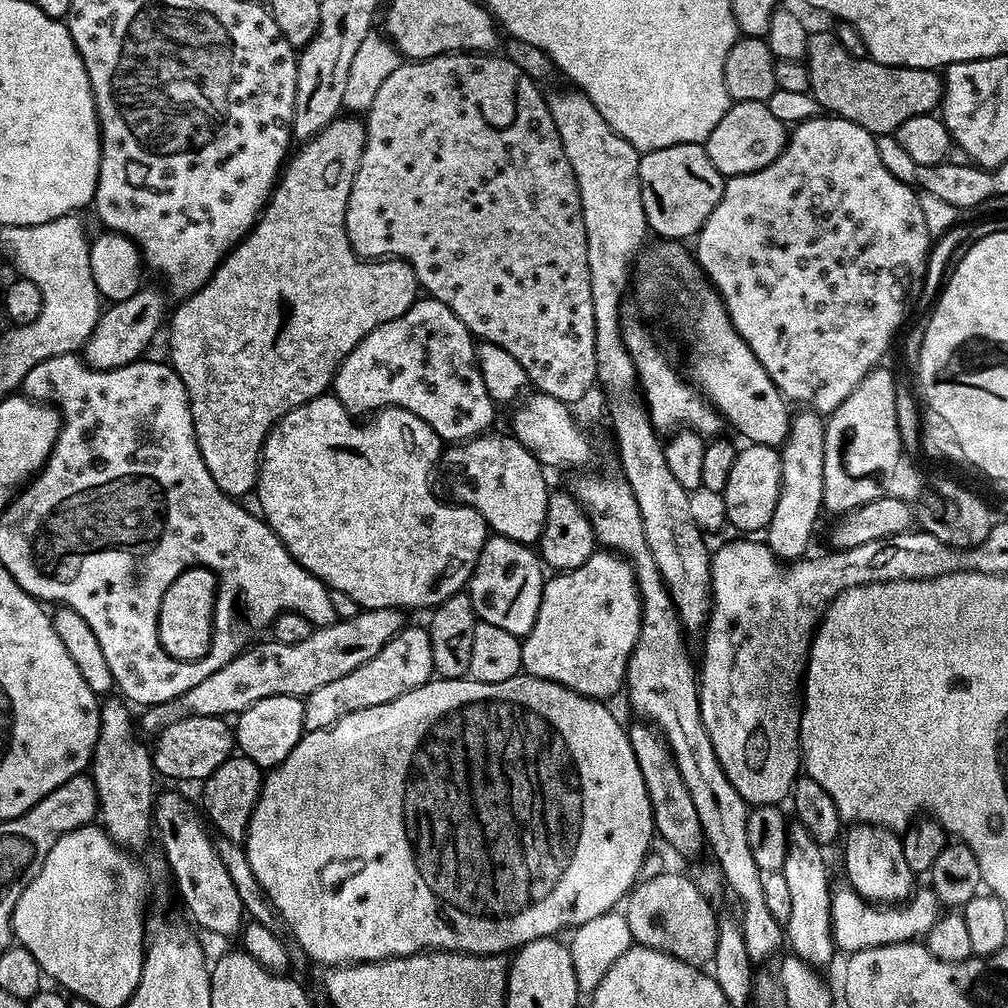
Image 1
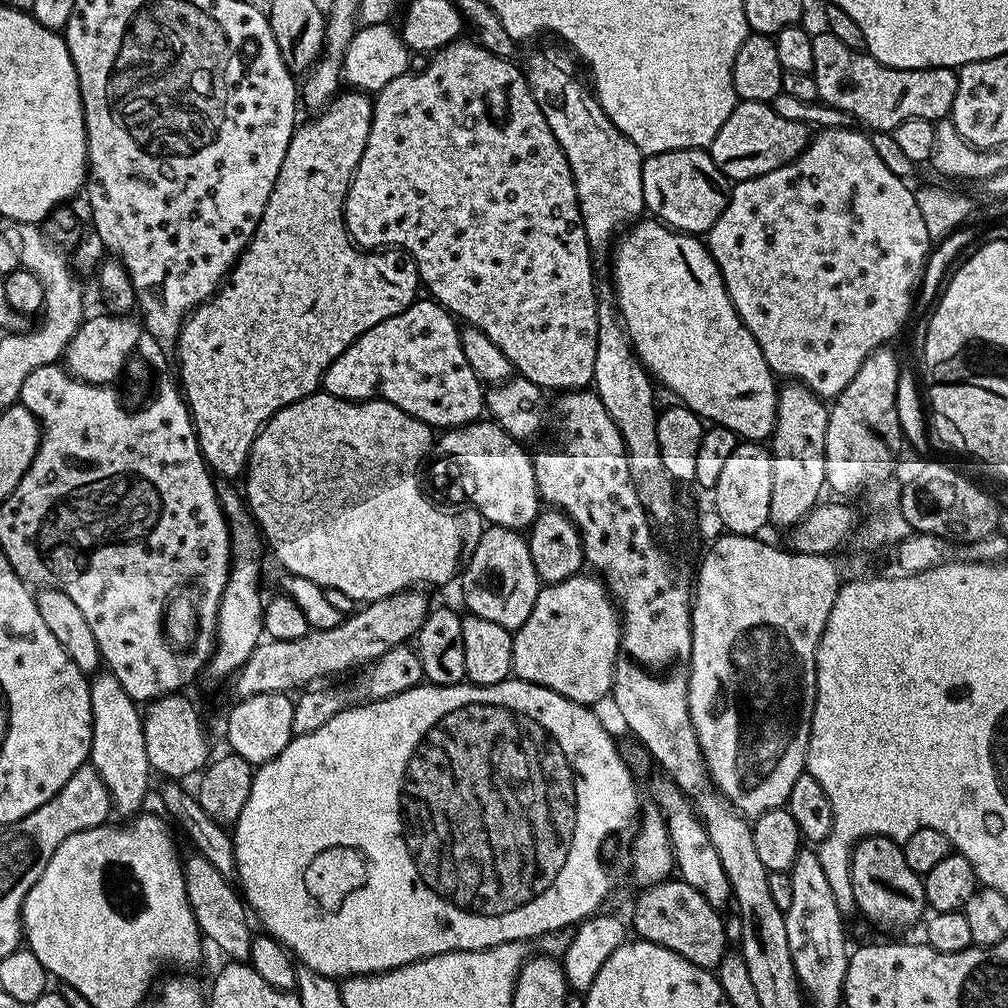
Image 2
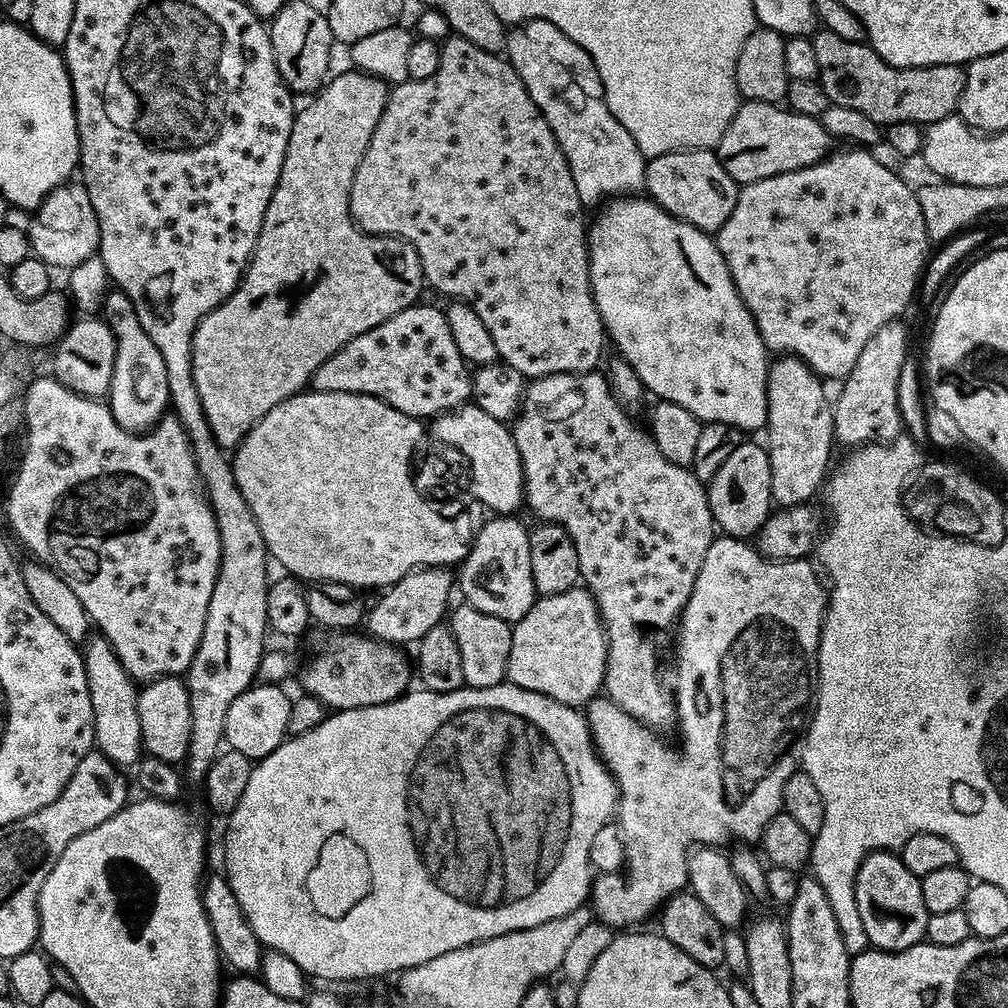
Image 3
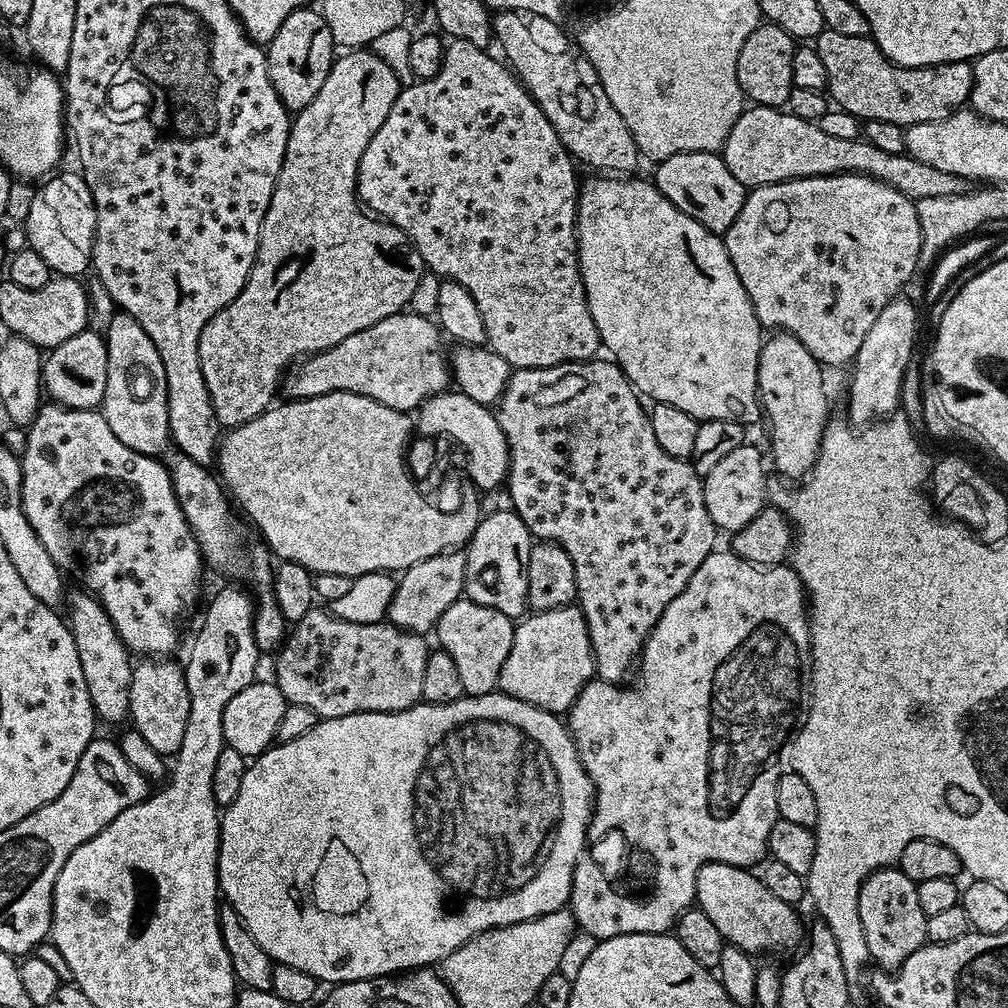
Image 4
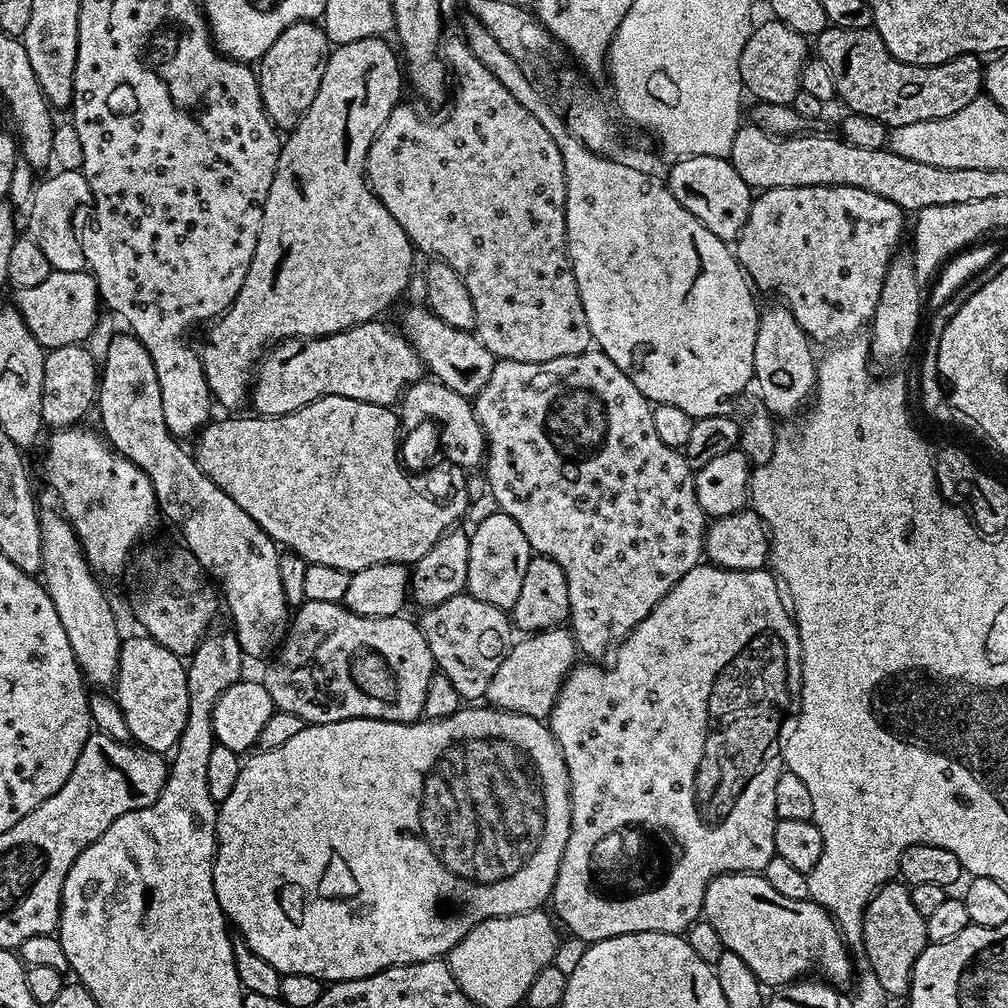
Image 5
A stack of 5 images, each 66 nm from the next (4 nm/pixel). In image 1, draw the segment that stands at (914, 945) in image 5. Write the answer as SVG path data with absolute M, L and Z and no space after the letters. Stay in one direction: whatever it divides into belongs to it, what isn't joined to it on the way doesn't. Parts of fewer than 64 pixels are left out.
M852 824L843 833L844 844L844 872L848 875L847 883L863 900L871 900L874 904L898 904L908 899L914 891L914 874L906 858L902 854L902 842L897 833L883 828L881 824Z

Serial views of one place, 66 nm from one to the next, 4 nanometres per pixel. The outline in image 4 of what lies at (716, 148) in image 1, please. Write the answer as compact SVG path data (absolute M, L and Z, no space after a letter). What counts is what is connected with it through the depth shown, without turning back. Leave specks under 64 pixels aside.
M745 107L726 138L722 155L730 174L748 190L798 178L837 176L843 172L872 176L894 186L894 190L906 194L913 202L922 198L950 198L970 188L970 181L965 176L926 166L926 162L918 162L907 154L878 150L878 146L863 138L834 138L820 129L817 121L798 118L779 108Z

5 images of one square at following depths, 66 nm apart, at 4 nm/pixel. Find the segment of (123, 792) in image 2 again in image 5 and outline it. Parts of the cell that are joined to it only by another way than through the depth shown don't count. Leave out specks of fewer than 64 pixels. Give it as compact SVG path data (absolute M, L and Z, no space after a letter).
M59 511L40 512L40 533L42 583L54 602L54 610L58 610L58 622L62 622L66 638L70 638L70 650L74 650L80 674L89 685L96 684L92 686L115 685L122 631L116 625L116 612L103 586L96 581L97 573L88 565L76 531Z

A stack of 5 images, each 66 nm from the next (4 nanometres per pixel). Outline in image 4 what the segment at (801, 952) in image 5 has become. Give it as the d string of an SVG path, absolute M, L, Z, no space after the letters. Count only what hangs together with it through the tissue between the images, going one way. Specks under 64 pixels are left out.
M707 864L698 870L696 904L714 922L718 934L729 945L741 948L749 954L756 952L780 952L783 948L799 945L806 936L806 924L800 921L797 909L791 904L774 898L755 871L730 866Z

